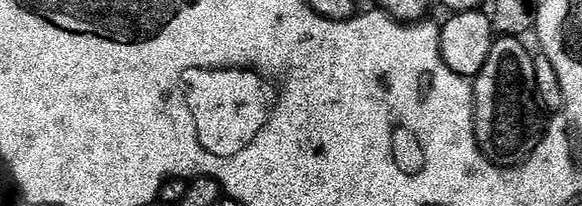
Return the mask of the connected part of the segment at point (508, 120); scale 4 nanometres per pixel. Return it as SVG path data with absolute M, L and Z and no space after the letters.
M516 37L497 38L490 49L490 57L486 57L486 65L482 65L479 75L474 80L476 144L480 146L480 153L487 162L498 163L501 167L516 167L529 162L535 156L546 130L546 119L543 119L545 116L536 98L534 55L520 43L523 42Z

